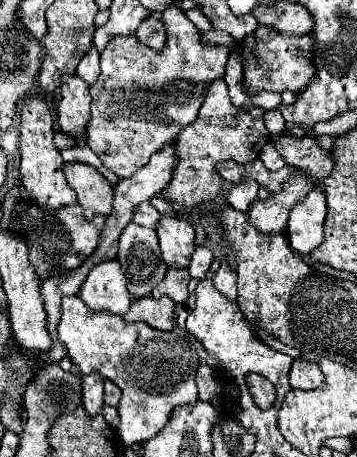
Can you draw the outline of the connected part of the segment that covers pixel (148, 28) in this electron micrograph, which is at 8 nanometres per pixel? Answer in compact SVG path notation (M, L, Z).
M149 16L147 20L141 22L141 26L137 28L135 36L145 44L151 46L153 50L163 50L163 46L167 44L167 34L165 34L165 26L157 16Z

